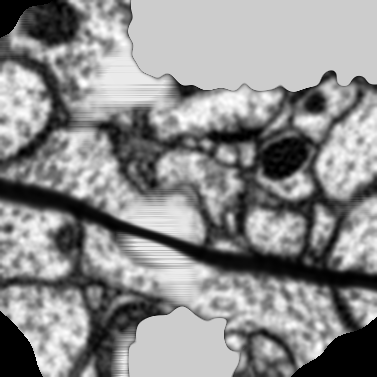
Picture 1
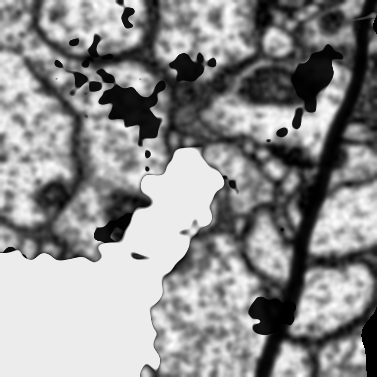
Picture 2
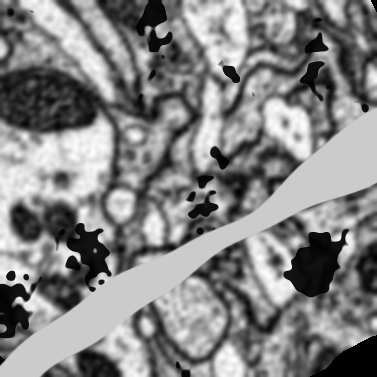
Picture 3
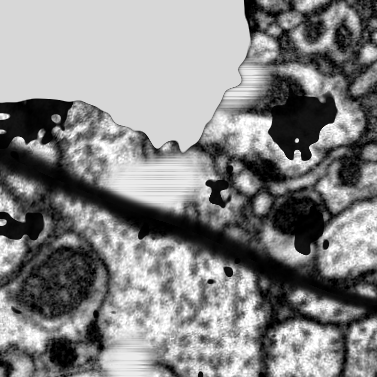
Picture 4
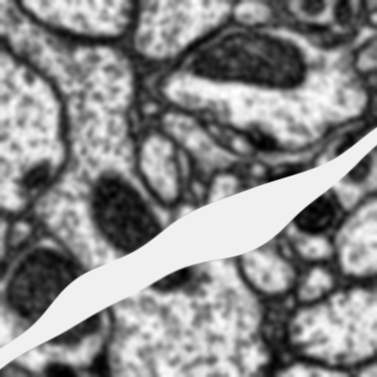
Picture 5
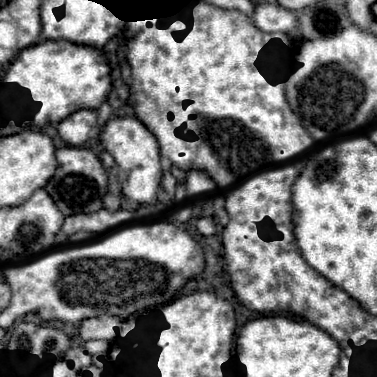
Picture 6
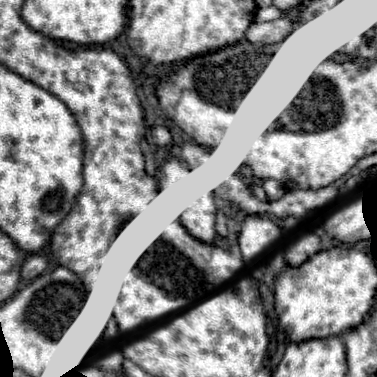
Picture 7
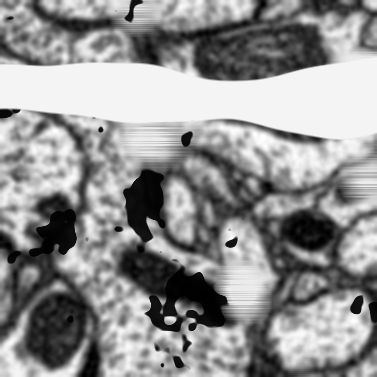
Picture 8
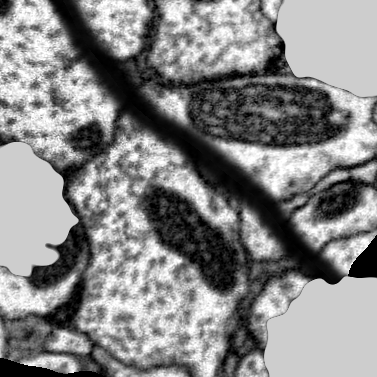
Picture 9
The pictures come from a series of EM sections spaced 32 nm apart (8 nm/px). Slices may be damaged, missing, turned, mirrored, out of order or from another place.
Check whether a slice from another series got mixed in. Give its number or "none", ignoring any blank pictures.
3

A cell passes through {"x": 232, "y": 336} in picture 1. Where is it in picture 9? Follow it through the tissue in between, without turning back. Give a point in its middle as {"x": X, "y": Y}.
{"x": 63, "y": 339}

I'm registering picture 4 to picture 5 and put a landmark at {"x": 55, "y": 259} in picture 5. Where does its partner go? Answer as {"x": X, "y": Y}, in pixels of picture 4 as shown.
{"x": 73, "y": 254}

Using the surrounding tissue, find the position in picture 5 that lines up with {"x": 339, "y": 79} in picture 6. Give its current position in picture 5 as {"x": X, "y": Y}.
{"x": 36, "y": 305}

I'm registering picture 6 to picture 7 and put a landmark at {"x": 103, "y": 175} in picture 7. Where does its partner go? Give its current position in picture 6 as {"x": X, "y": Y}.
{"x": 269, "y": 192}

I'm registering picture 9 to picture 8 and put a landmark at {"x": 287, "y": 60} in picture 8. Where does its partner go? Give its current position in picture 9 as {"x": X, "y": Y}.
{"x": 286, "y": 124}

